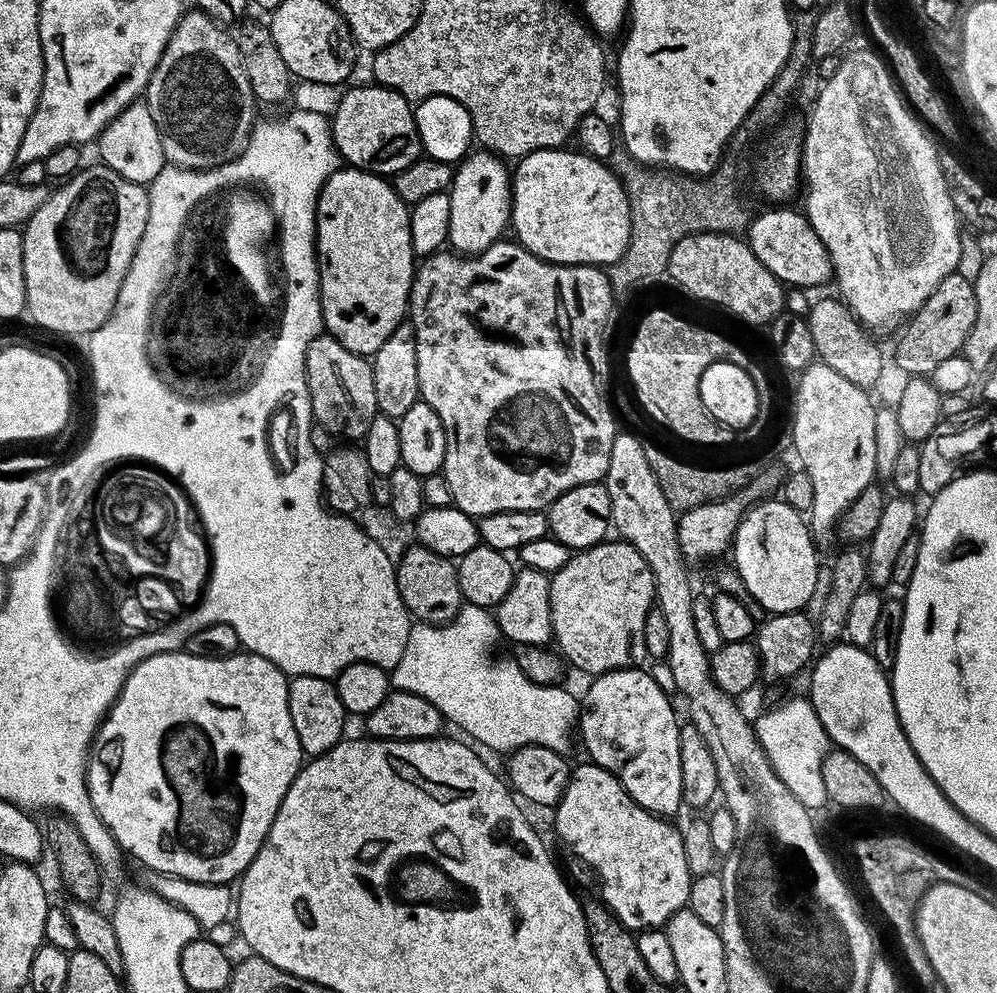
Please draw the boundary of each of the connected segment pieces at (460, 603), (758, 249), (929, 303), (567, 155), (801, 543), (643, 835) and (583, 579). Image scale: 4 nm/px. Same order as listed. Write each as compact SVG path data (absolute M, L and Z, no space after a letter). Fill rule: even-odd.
M409 546L396 564L396 581L398 594L408 607L409 617L421 624L449 624L466 603L458 586L456 564L448 557L423 546Z
M774 206L765 212L751 217L747 225L746 243L754 250L754 258L770 270L785 286L793 284L796 288L812 288L815 284L824 284L834 276L832 258L826 246L818 238L818 234L808 224L803 211L790 208L792 206Z
M959 274L945 276L926 298L926 302L917 312L907 317L904 329L896 340L896 364L909 377L931 377L934 370L946 358L961 355L966 338L974 326L974 318L978 314L975 283L967 281Z
M567 147L539 149L515 161L516 172L511 173L510 187L512 189L512 214L510 217L511 231L516 231L515 239L526 251L538 258L550 261L551 264L591 264L593 266L610 266L622 258L622 254L628 245L628 238L632 233L632 212L628 209L628 194L624 191L624 185L620 179L613 175L607 163L602 160L595 160L592 156L583 151L567 152Z
M782 498L764 500L761 504L753 503L740 520L736 531L736 539L730 549L731 563L737 574L746 584L750 594L765 607L769 614L778 612L798 612L807 609L812 595L816 592L816 583L820 580L820 560L816 557L818 545L812 539L810 524L794 506L790 506Z
M585 762L571 769L568 785L562 798L554 805L556 812L556 836L585 864L592 868L596 880L600 883L599 899L623 922L625 928L633 930L659 929L668 923L675 912L688 903L692 875L690 866L686 866L686 853L682 847L680 828L672 825L663 816L647 812L602 766Z
M619 538L613 541L613 544L605 542L577 551L561 569L550 576L550 618L555 647L564 651L565 658L578 671L589 672L592 678L616 668L627 668L633 663L632 643L637 643L656 599L656 583L642 554L638 554L632 544L626 544Z

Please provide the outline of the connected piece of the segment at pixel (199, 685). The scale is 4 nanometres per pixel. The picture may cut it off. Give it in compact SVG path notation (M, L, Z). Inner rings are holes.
M183 650L154 654L129 674L118 698L112 703L111 710L96 729L88 754L90 802L94 802L98 818L102 818L110 834L120 843L121 849L127 855L129 852L134 859L141 860L145 869L189 879L190 882L228 886L239 881L250 862L254 862L278 814L278 806L282 806L282 798L286 798L286 790L290 790L294 778L300 773L306 760L298 742L298 734L294 731L294 722L290 722L288 682L289 677L278 666L274 666L274 662L247 650L238 651L226 658L202 658Z

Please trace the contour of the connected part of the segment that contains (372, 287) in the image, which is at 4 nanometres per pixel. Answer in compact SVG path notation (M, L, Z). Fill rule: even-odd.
M341 167L328 179L328 183L323 184L320 188L320 197L316 203L316 258L322 262L320 265L320 306L324 315L324 327L327 335L342 342L342 346L346 346L346 350L356 352L365 358L371 357L390 338L390 334L402 323L408 311L408 295L412 289L414 275L414 253L410 242L410 222L408 221L409 211L409 205L402 202L395 187L385 177L374 172L365 172L362 168Z

